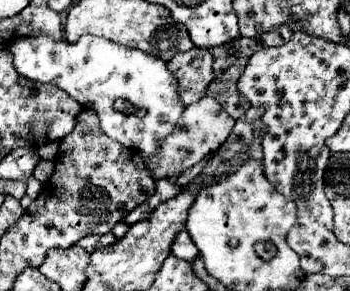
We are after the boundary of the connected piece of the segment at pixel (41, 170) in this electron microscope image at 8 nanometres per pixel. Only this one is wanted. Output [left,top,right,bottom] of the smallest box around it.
[33,160,55,182]

